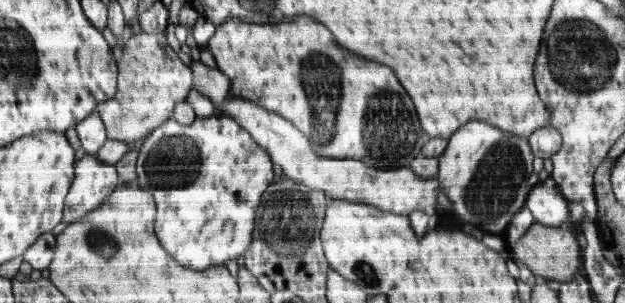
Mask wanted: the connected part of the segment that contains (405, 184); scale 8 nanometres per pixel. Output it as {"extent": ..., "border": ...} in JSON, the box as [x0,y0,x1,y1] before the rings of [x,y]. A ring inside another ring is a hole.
{"extent":[189,59,441,216],"border":[[[190,59],[189,62],[194,69],[195,90],[213,100],[215,108],[221,110],[222,116],[234,118],[247,132],[250,132],[251,136],[270,153],[274,164],[281,166],[285,177],[299,180],[300,184],[316,188],[316,191],[327,192],[332,200],[374,205],[395,215],[408,216],[411,212],[419,210],[433,212],[434,215],[439,210],[437,193],[441,192],[441,185],[438,184],[436,176],[430,180],[422,180],[409,167],[385,171],[373,169],[361,160],[337,160],[319,156],[310,148],[309,138],[297,130],[298,127],[291,121],[250,100],[233,97],[230,92],[233,84],[226,73],[222,73],[218,68],[206,66],[200,60]]]}

